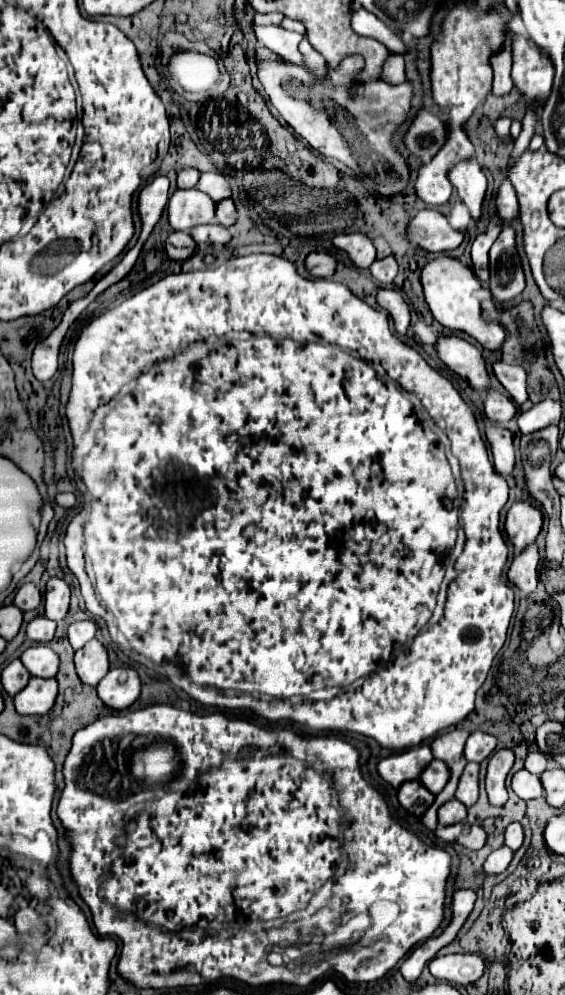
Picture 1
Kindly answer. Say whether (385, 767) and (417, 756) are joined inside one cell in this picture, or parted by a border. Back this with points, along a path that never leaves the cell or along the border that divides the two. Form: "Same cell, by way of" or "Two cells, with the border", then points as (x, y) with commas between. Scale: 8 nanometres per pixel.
Same cell, by way of (393, 760)

